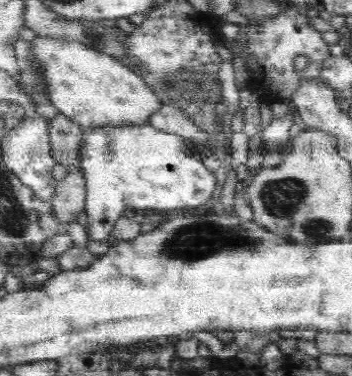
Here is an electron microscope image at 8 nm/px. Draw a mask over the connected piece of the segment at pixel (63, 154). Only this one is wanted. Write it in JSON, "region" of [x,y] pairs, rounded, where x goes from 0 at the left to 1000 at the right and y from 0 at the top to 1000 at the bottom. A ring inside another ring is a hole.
{"region":[[[165,298],[134,319],[142,418],[153,436],[193,444],[230,423],[227,396],[239,372],[239,346],[210,316]]]}

